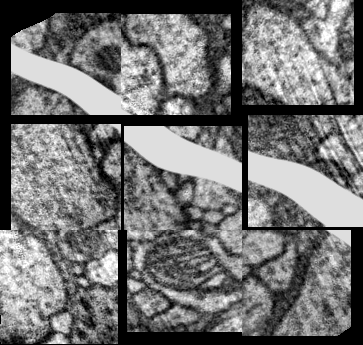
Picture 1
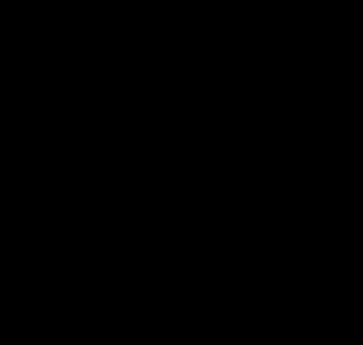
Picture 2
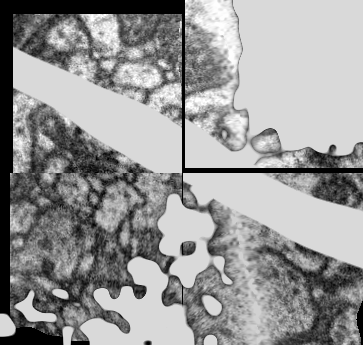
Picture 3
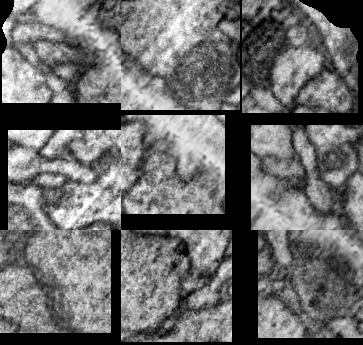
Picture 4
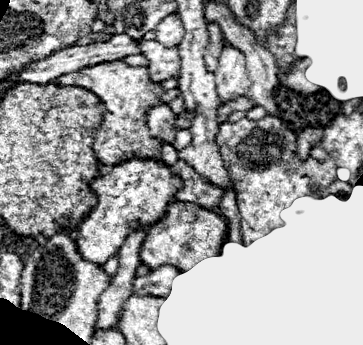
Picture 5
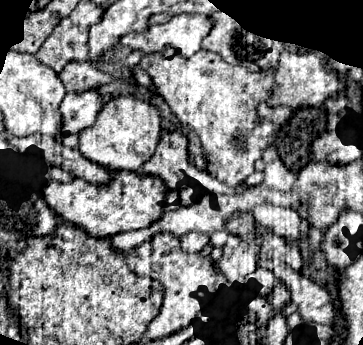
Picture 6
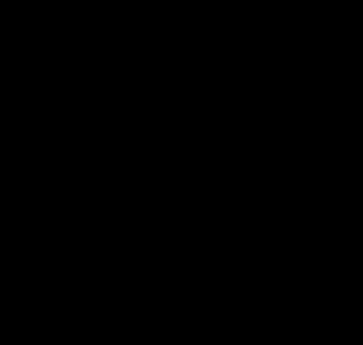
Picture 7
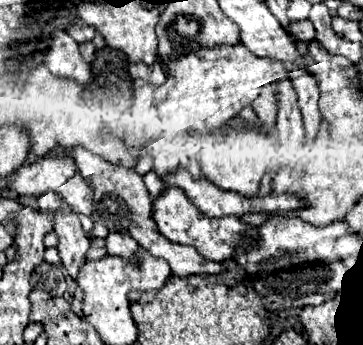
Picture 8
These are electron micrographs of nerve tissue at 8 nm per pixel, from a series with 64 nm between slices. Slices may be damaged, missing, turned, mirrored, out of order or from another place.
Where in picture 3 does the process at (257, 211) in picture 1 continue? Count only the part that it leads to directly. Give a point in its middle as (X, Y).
(142, 75)

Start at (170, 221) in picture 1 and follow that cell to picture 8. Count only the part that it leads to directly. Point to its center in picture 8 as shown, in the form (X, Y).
(104, 284)

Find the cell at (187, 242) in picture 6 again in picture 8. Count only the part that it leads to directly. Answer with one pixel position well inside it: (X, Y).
(117, 246)

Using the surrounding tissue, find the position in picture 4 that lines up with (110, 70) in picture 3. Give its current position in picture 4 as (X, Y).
(290, 134)

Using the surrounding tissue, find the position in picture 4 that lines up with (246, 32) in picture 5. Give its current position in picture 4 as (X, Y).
(317, 152)

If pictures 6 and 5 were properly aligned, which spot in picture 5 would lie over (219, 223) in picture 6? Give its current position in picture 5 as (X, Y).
(186, 104)

